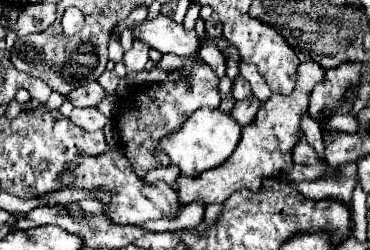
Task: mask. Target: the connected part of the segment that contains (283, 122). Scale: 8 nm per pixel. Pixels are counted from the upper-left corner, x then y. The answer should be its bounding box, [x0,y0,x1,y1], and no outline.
[177,61,325,205]

